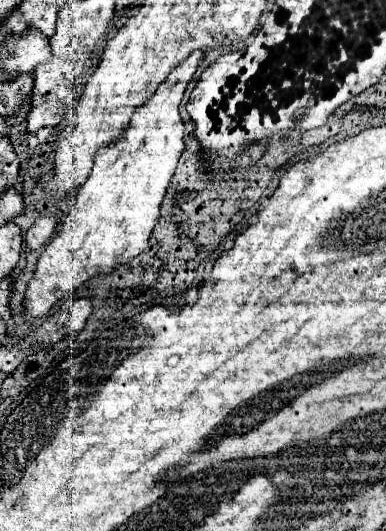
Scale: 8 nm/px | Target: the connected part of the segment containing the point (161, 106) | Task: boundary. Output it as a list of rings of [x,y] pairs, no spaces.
[[[196,51],[178,65],[148,105],[142,105],[132,115],[124,139],[100,149],[96,155],[92,175],[80,189],[62,229],[36,263],[24,295],[28,323],[44,317],[58,299],[74,293],[92,277],[114,273],[148,249],[148,239],[160,217],[160,203],[184,149],[184,123],[178,107],[202,57]]]

